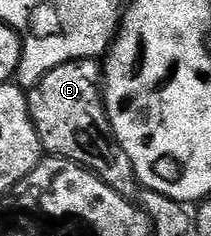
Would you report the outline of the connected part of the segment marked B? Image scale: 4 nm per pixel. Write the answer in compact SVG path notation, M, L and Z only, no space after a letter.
M74 59L65 65L57 65L57 69L45 73L45 77L41 77L41 81L27 91L27 104L37 137L48 156L68 159L78 167L92 171L97 178L105 181L105 185L109 185L109 189L121 193L121 197L134 200L140 194L141 184L135 175L133 161L129 161L129 153L121 149L111 132L111 122L103 106L103 65L99 59Z

